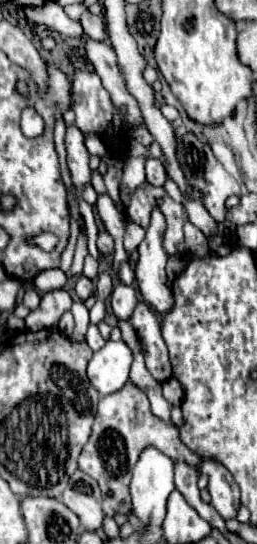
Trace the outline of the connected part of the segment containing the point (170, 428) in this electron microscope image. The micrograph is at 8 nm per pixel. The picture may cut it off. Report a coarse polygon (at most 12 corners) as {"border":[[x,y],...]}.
{"border":[[133,382],[99,400],[79,468],[107,516],[131,510],[131,470],[149,446],[201,464],[179,426]]}

